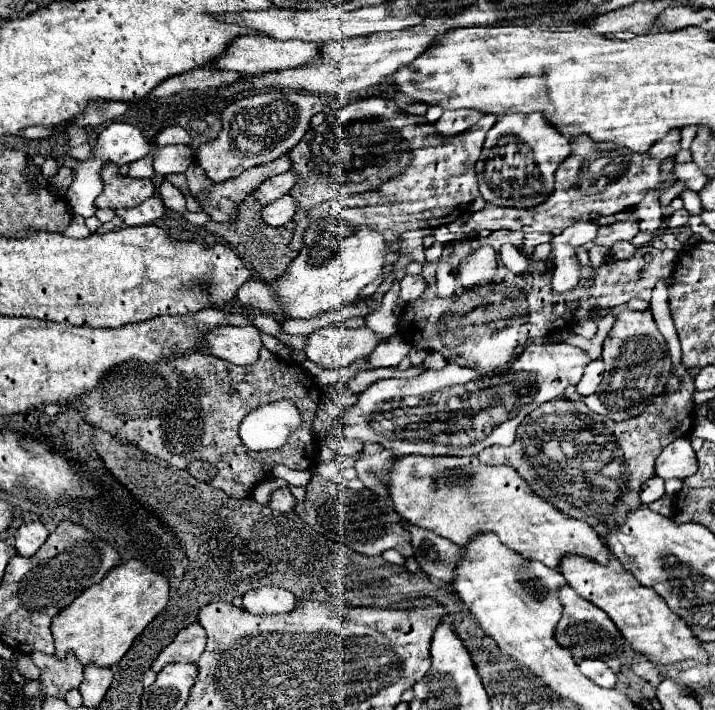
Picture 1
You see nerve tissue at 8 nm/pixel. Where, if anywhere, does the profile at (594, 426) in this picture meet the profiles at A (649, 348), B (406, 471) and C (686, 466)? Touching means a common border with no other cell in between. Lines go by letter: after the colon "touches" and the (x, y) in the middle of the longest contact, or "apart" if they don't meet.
A: touches (625, 419)
B: touches (540, 496)
C: touches (663, 449)

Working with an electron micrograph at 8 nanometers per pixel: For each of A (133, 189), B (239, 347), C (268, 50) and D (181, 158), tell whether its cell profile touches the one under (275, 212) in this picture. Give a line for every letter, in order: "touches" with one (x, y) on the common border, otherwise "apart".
A: apart
B: apart
C: apart
D: apart

